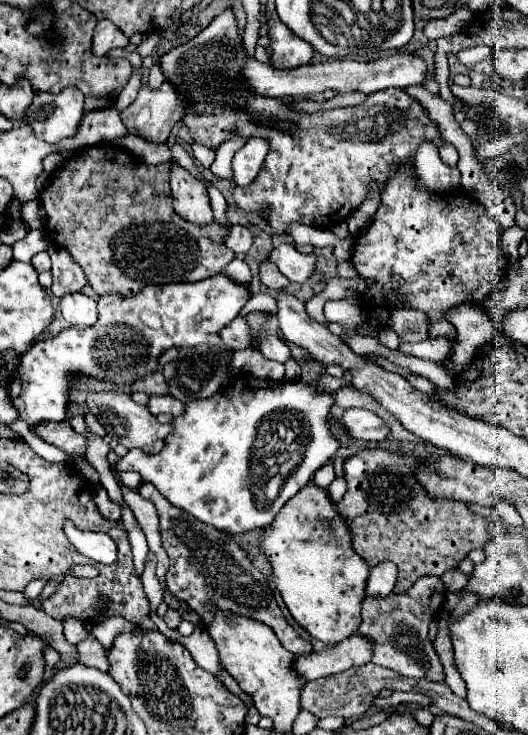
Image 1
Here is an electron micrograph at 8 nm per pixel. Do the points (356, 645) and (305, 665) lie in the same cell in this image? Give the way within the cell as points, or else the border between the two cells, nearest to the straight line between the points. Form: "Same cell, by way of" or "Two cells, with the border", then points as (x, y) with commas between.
Same cell, by way of (330, 660)

